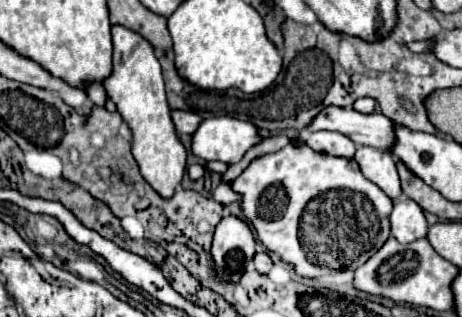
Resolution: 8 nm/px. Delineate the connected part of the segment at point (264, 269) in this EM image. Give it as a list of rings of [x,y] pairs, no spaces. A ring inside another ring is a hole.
[[[259,252],[253,262],[255,262],[255,270],[257,270],[259,274],[269,274],[271,268],[273,268],[273,262],[271,262],[271,258],[269,258],[265,252]]]

